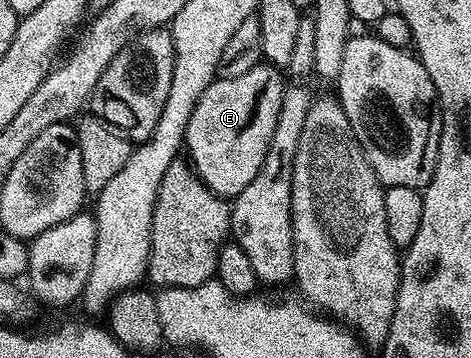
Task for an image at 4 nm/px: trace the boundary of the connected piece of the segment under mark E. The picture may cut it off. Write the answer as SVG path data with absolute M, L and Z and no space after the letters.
M262 61L254 69L250 69L250 73L242 73L242 77L218 77L208 86L206 93L198 97L198 103L194 105L194 111L190 113L190 121L186 125L182 147L196 176L215 195L235 197L242 193L242 189L246 189L246 185L250 185L250 181L254 181L258 169L262 169L266 149L270 149L270 137L274 137L274 125L278 125L278 109L282 105L285 82L285 76L277 68Z

